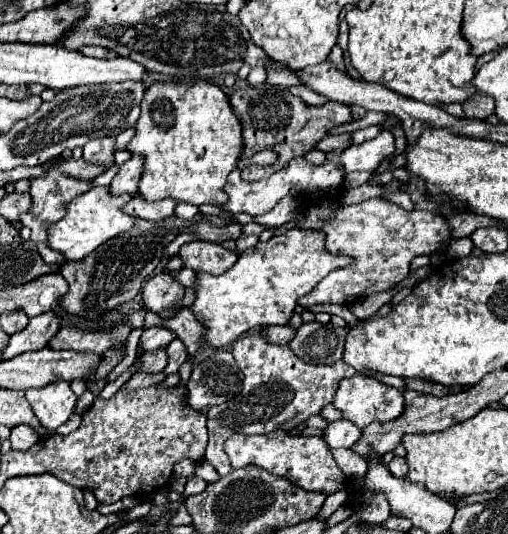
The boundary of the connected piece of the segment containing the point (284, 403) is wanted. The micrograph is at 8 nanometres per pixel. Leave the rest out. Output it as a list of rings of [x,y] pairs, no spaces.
[[[258,331],[240,337],[232,345],[232,355],[244,373],[244,389],[238,397],[206,409],[210,441],[204,459],[214,465],[220,475],[228,475],[232,471],[224,451],[226,437],[232,433],[268,433],[276,429],[290,431],[310,415],[318,413],[322,407],[330,405],[338,383],[344,377],[352,377],[356,373],[354,367],[346,365],[344,361],[338,361],[334,365],[304,363],[290,351],[288,345],[270,345],[260,337]]]

